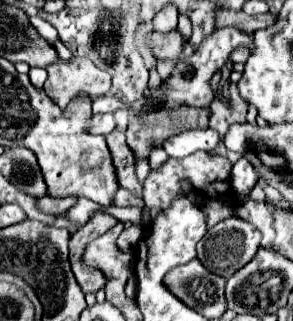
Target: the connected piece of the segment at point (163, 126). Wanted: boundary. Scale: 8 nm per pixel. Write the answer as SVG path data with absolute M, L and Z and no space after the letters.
M175 108L153 112L149 115L145 124L139 122L138 115L129 119L127 128L127 144L135 154L135 160L149 158L149 152L153 146L161 146L167 138L183 132L183 130L195 130L195 128L208 128L209 108Z

